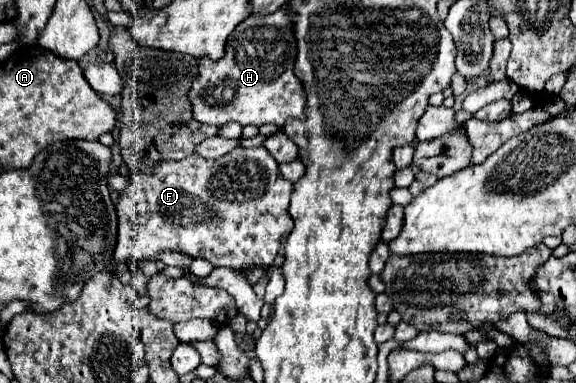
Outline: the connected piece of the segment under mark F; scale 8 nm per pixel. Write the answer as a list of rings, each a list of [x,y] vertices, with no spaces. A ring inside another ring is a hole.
[[[236,147],[220,159],[204,159],[194,153],[182,161],[160,161],[152,173],[132,171],[130,187],[120,193],[116,205],[118,243],[112,263],[150,259],[160,251],[182,251],[194,259],[206,259],[214,267],[230,267],[236,271],[246,271],[252,265],[270,267],[280,251],[282,237],[292,229],[292,221],[288,223],[290,193],[292,183],[282,179],[276,159],[264,147]]]

